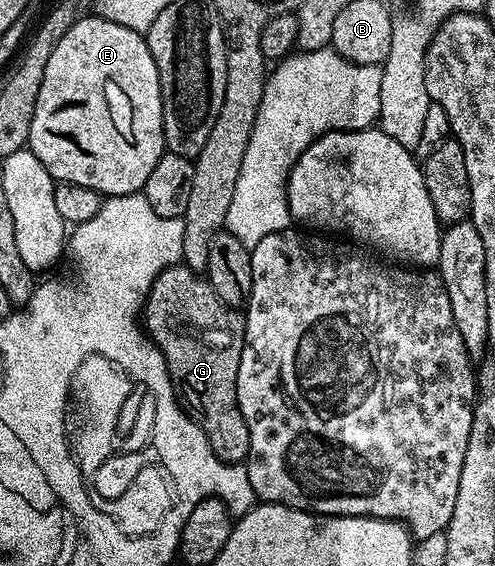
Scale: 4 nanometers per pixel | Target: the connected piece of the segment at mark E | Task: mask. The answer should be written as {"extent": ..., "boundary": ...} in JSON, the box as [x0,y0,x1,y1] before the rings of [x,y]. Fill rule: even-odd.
{"extent":[27,16,167,196],"boundary":[[[86,16],[80,18],[75,24],[71,24],[71,28],[63,32],[63,40],[55,44],[55,52],[51,52],[51,60],[47,60],[47,69],[43,72],[43,84],[39,84],[39,100],[35,100],[35,116],[31,120],[27,149],[41,161],[43,168],[47,168],[47,172],[57,182],[83,184],[83,188],[97,190],[102,196],[135,194],[144,191],[147,176],[151,176],[151,168],[159,164],[162,154],[167,150],[163,132],[163,104],[161,103],[159,72],[155,68],[155,60],[149,51],[148,41],[131,28],[112,23],[111,20],[100,16]]]}

